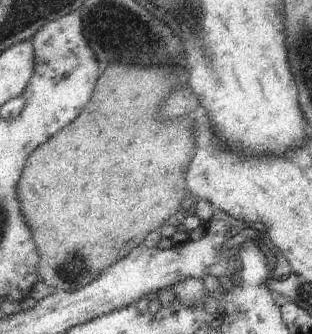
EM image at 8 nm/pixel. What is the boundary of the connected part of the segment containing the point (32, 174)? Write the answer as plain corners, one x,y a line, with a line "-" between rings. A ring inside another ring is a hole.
113,63
105,67
95,87
95,97
91,99
91,105
81,113
81,117
68,125
61,133
54,135
49,141
41,144
32,154
24,169
22,178
18,183
18,198
23,205
23,215
27,223
31,225
31,231
35,233
35,243
39,245
43,263
39,266
39,273
43,276
44,282
56,291
65,290
68,292
77,291
102,276
102,273
113,264
125,259
135,248
143,243
143,239
151,231
159,231
167,219
173,218
177,211
181,211
181,203
189,195
187,175
189,165
195,157
195,131
191,129
191,119
185,117
183,121
163,121
161,109
165,101
171,97
171,93
181,85
181,77
177,69
171,67
143,67
143,65
123,65

